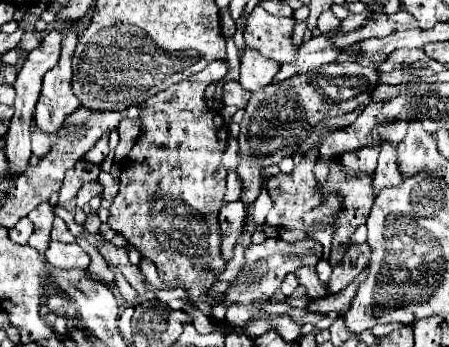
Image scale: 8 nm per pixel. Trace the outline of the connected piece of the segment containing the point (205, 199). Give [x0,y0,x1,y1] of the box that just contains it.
[107,59,229,313]

